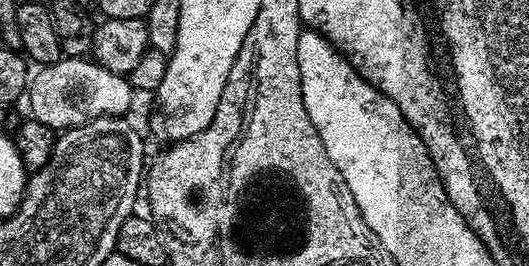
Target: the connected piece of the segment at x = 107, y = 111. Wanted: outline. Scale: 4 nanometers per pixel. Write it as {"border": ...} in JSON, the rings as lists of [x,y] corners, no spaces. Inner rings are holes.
{"border":[[[66,57],[41,66],[37,72],[28,85],[29,116],[56,131],[89,125],[100,117],[122,117],[130,105],[132,90],[129,80],[123,74],[108,71],[93,59]]]}

